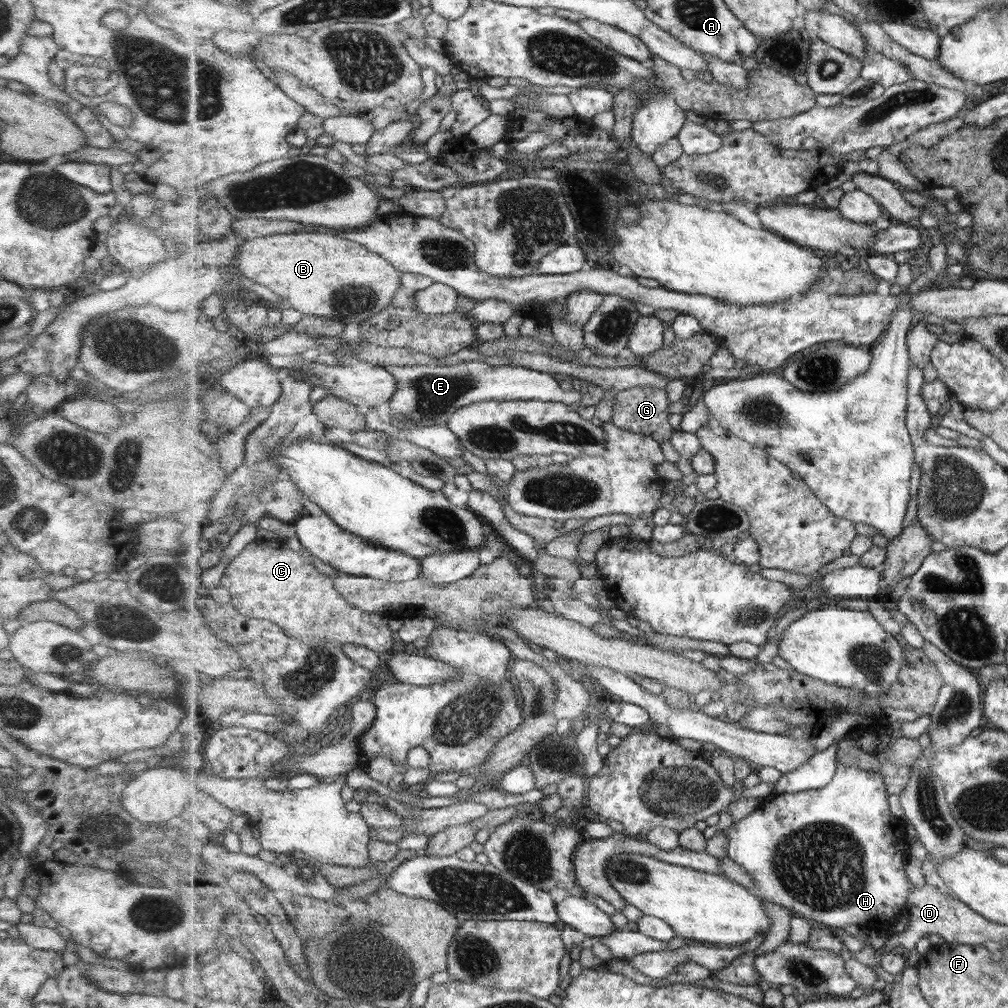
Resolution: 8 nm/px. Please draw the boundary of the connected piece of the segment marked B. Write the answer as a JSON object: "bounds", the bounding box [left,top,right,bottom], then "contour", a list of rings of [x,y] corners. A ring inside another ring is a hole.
{"bounds":[236,231,404,324],"contour":[[[332,231],[274,234],[245,241],[237,254],[236,269],[251,281],[267,287],[275,295],[279,294],[285,306],[303,312],[304,316],[321,316],[343,323],[361,324],[383,312],[389,304],[393,304],[393,297],[404,281],[385,257]]]}

